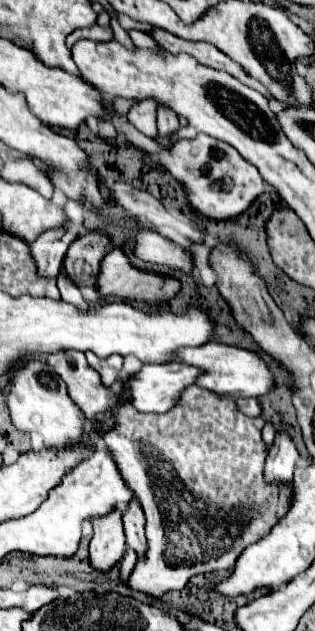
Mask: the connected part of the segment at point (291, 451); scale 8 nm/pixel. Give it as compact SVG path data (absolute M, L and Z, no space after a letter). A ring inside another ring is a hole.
M277 435L273 447L269 449L267 461L265 461L265 481L271 483L291 483L295 465L297 465L297 449L289 435Z

